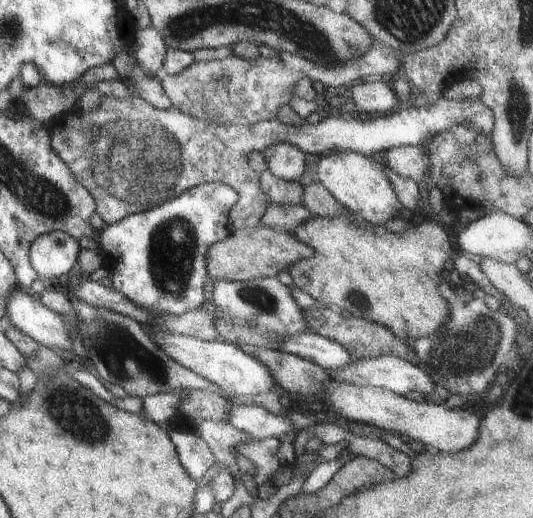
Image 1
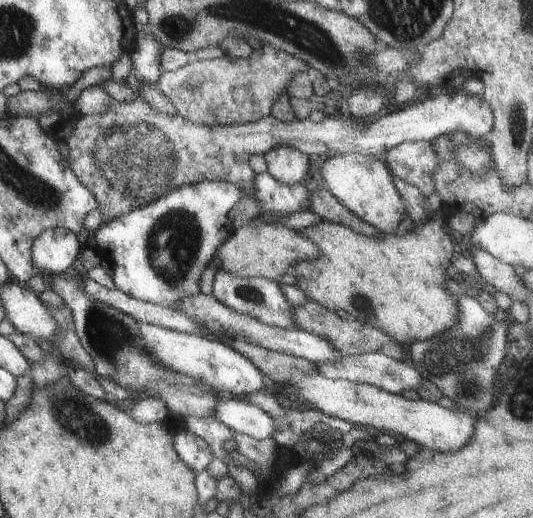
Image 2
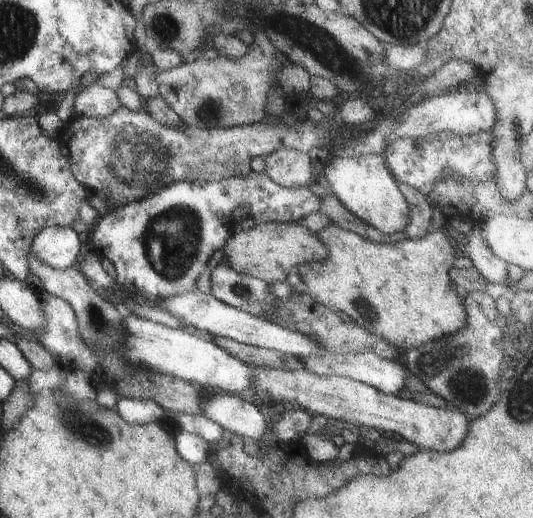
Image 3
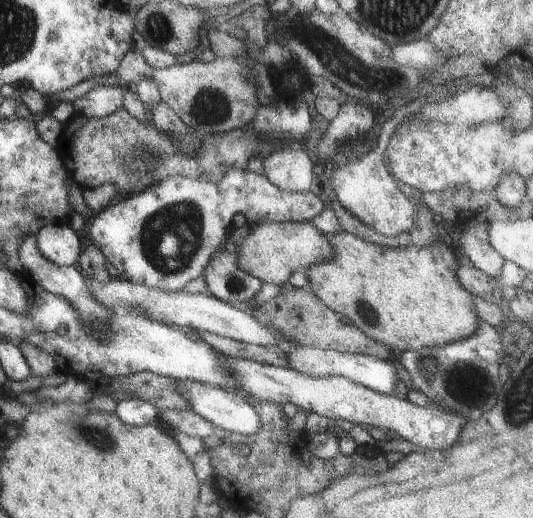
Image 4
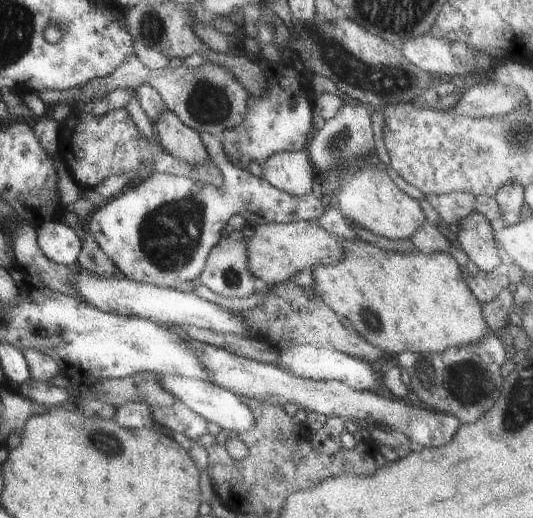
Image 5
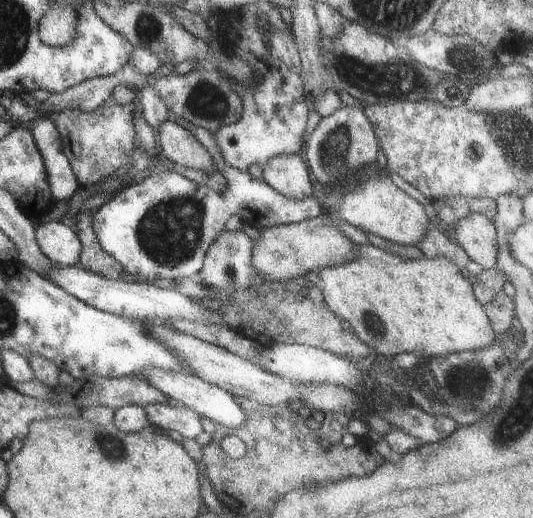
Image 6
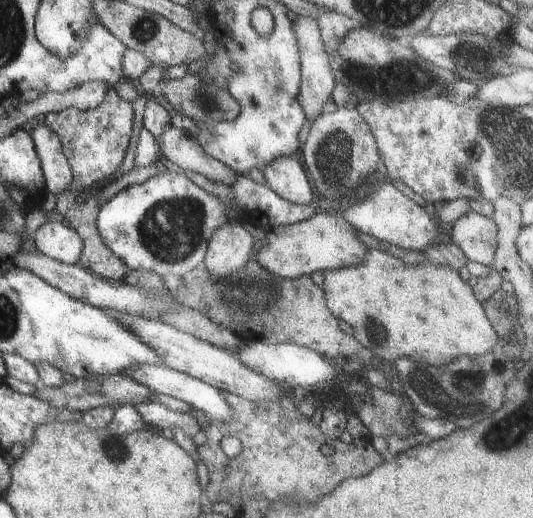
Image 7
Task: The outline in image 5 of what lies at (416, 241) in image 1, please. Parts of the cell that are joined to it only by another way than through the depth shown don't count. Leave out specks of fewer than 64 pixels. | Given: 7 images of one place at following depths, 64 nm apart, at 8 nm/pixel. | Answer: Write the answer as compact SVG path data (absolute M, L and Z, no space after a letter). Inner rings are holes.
M341 238L345 248L345 258L333 266L321 266L313 270L315 290L325 298L347 324L355 326L371 344L383 348L387 354L397 358L403 352L425 352L425 354L443 354L453 346L477 344L489 334L489 324L483 314L481 300L471 292L469 284L463 278L463 266L453 256L453 252L433 252L425 254L421 250L403 254L389 252L381 246L369 244L359 238Z

